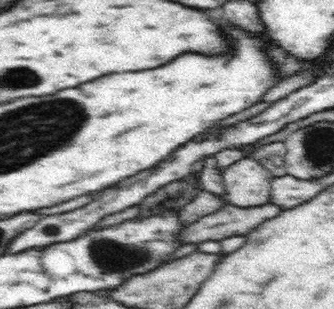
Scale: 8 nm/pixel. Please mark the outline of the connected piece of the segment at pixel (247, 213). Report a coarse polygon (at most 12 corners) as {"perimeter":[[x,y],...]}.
{"perimeter":[[270,202],[228,203],[188,224],[182,243],[245,236],[280,212]]}

